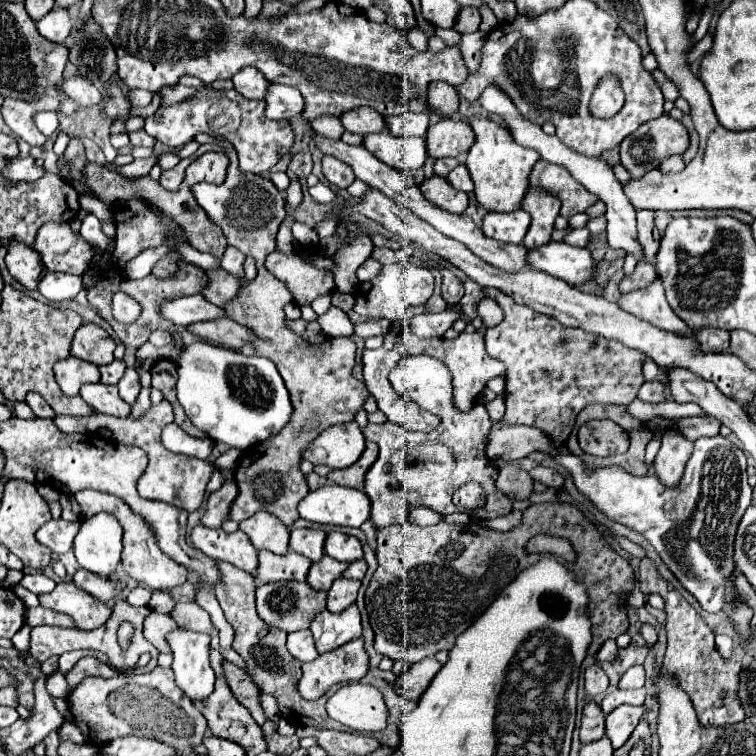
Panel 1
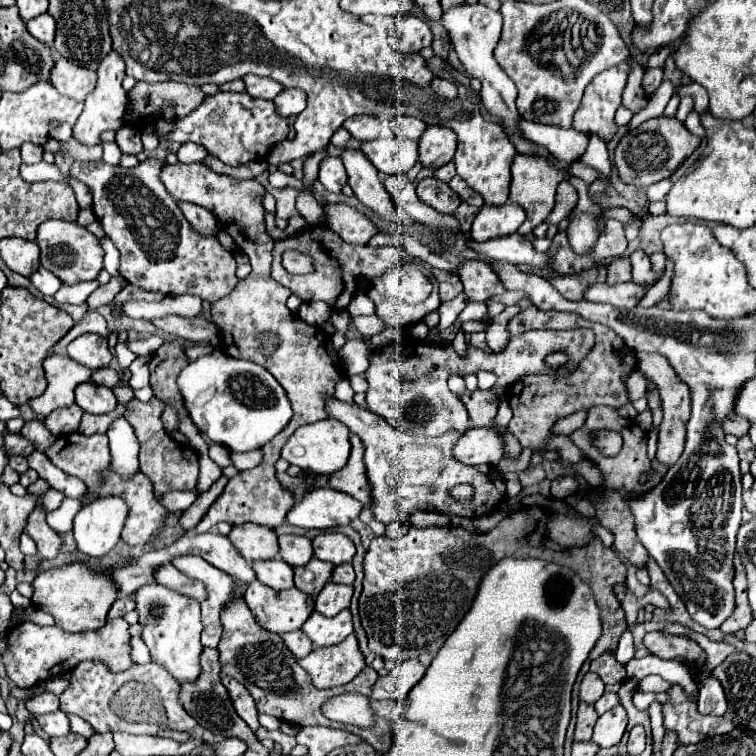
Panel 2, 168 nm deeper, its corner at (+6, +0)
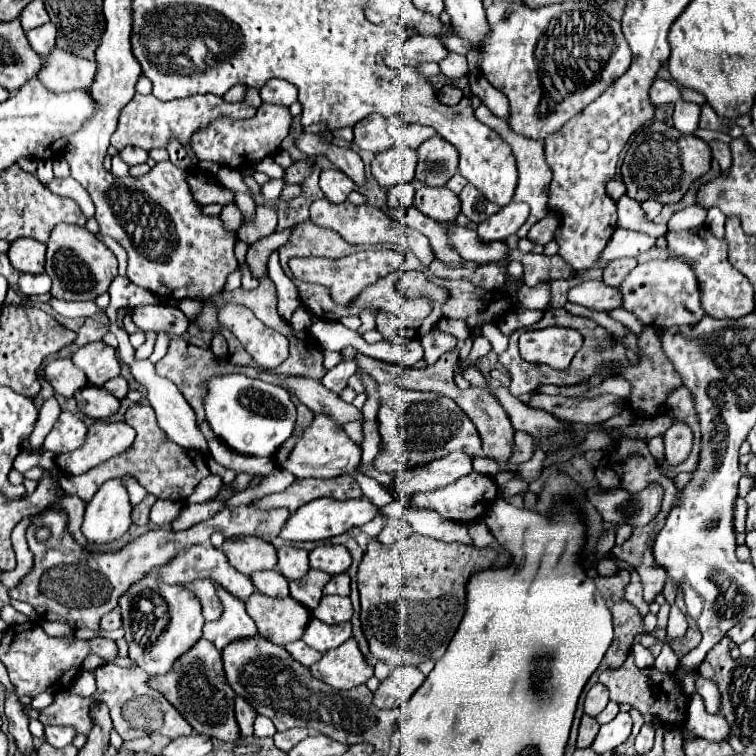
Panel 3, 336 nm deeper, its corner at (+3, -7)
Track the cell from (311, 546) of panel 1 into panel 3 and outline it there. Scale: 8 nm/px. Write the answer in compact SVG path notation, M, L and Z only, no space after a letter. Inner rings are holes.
M279 547L277 549L279 563L277 569L289 579L301 579L309 571L309 553L305 549L295 547Z

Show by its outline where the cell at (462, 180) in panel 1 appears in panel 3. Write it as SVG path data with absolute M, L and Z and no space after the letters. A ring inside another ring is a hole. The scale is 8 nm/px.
M465 185L463 191L459 193L461 199L461 213L471 219L473 223L481 223L493 213L497 213L501 207L489 203L481 191L477 191L473 185Z

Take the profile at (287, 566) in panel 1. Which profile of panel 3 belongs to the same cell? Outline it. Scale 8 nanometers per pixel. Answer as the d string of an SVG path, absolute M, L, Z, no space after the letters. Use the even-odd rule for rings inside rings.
M277 569L257 571L251 575L251 581L263 595L269 595L269 597L287 597L289 595L289 581Z

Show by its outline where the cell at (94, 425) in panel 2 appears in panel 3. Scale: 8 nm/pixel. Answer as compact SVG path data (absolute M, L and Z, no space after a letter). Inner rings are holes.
M145 333L147 335L147 339L145 339L145 343L135 351L135 359L139 361L139 359L143 359L143 357L149 357L151 355L151 351L153 351L153 343L155 343L155 333Z

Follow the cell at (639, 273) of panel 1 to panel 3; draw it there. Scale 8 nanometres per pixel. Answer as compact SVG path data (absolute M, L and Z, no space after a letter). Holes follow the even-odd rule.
M629 257L609 261L603 271L603 283L611 285L611 287L619 287L623 283L623 279L633 271L635 265L637 265L637 259L629 259Z

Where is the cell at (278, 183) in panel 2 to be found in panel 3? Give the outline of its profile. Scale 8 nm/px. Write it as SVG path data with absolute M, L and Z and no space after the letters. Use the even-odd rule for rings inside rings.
M269 179L265 185L263 185L263 197L267 199L277 199L281 195L285 187L285 181L283 179Z

